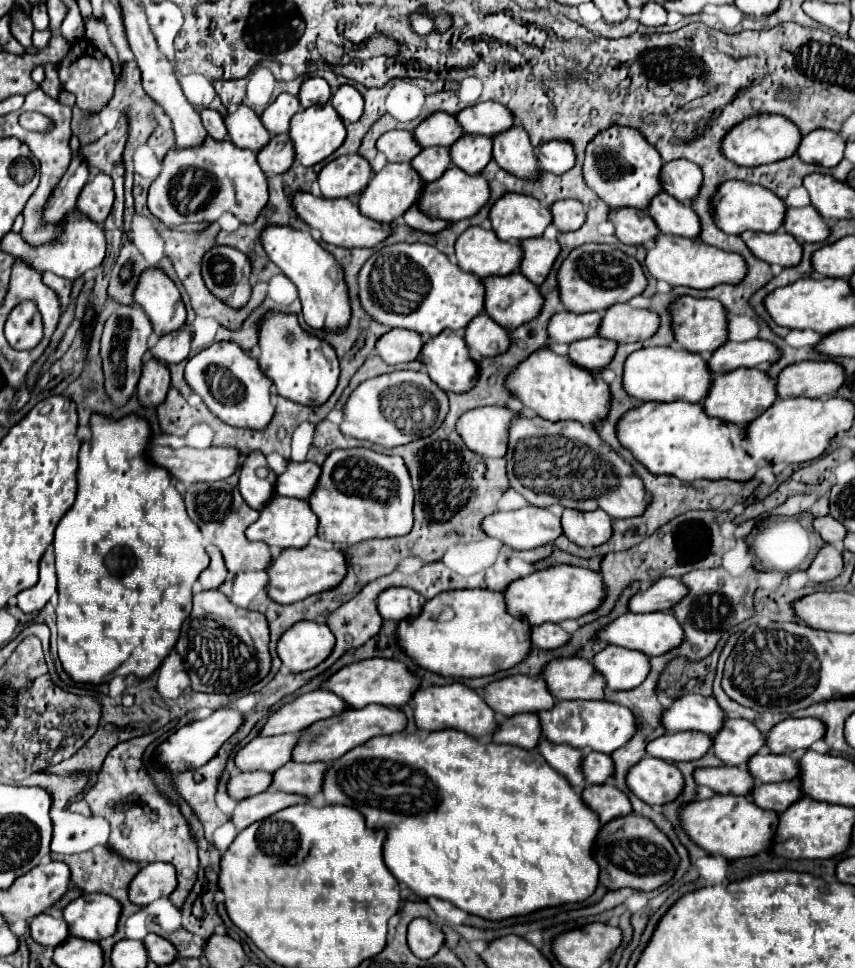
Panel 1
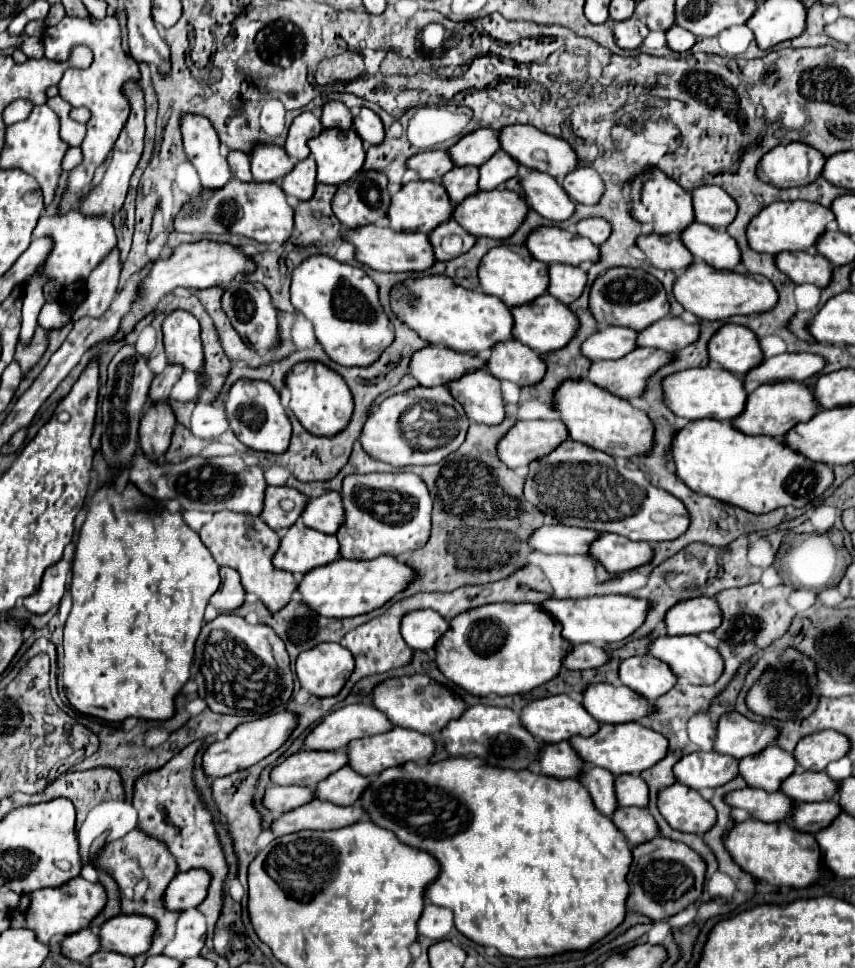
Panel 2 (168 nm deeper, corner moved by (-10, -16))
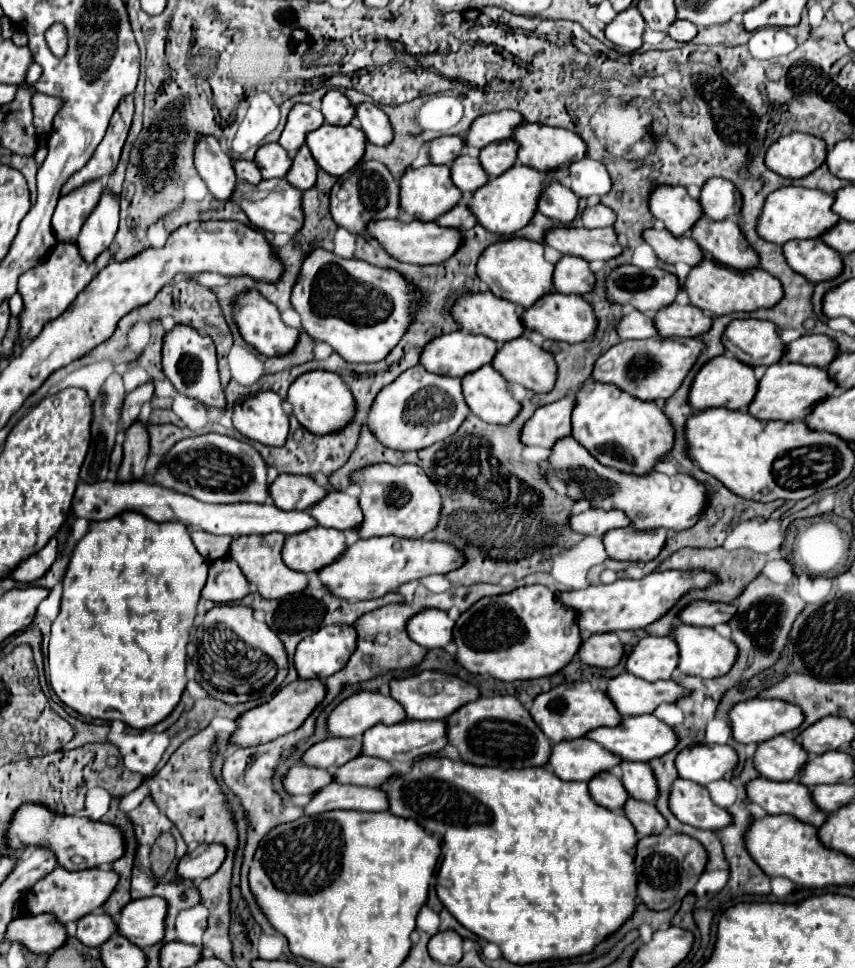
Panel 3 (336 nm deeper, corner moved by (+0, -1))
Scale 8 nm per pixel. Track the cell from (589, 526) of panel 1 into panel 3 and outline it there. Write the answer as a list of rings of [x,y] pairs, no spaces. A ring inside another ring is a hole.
[[[628,525],[604,533],[602,541],[610,559],[650,561],[660,553],[666,537],[668,535],[664,529],[638,531],[632,525]]]

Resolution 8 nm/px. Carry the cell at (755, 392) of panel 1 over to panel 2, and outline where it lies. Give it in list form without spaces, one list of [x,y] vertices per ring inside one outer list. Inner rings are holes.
[[[774,382],[762,384],[752,394],[748,394],[748,402],[744,412],[734,420],[734,426],[746,434],[766,434],[774,438],[786,436],[798,422],[810,420],[818,410],[818,400],[810,386],[804,382]]]

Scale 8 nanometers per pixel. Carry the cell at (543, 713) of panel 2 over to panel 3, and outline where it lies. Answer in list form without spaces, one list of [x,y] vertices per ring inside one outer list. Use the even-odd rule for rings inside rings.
[[[562,683],[546,693],[536,695],[530,707],[530,715],[552,743],[584,737],[590,729],[596,729],[602,725],[612,727],[620,723],[620,713],[612,707],[612,701],[608,699],[608,695],[604,691],[592,689],[590,683]]]

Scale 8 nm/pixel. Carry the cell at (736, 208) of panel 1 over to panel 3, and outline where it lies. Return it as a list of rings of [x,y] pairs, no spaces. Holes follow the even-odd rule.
[[[780,187],[770,193],[764,201],[764,209],[758,217],[756,231],[762,239],[784,245],[790,239],[814,239],[820,237],[826,229],[838,223],[838,215],[830,209],[834,203],[834,195],[828,195],[820,189],[806,189],[806,187]]]

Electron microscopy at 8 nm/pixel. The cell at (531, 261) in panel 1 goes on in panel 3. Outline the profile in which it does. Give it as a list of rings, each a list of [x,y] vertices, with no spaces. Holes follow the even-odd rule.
[[[562,255],[560,261],[554,265],[552,283],[554,289],[560,293],[584,295],[594,285],[594,273],[590,271],[588,261],[584,261],[582,257]]]

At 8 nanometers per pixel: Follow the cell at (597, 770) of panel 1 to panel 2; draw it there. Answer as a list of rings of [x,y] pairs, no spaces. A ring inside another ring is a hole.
[[[626,774],[616,778],[616,796],[620,806],[648,806],[648,788],[640,774]]]

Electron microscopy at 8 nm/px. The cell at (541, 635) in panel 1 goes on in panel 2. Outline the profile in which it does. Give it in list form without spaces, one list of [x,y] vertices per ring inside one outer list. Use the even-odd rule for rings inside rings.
[[[578,644],[574,650],[566,656],[564,668],[568,670],[588,670],[588,668],[600,668],[610,662],[610,654],[594,644]]]

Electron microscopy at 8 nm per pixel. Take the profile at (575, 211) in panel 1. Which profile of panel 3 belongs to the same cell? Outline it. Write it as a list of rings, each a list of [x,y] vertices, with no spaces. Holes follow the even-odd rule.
[[[598,203],[598,205],[590,205],[582,211],[582,225],[588,229],[596,229],[596,227],[610,227],[616,221],[616,215],[612,209],[608,209],[606,205]]]

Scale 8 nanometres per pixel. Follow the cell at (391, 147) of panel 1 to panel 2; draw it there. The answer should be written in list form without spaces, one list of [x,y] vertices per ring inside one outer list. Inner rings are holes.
[[[428,150],[428,152],[420,152],[420,154],[412,156],[408,160],[408,168],[416,170],[422,180],[438,182],[444,178],[446,172],[450,172],[454,168],[454,162],[448,152]]]

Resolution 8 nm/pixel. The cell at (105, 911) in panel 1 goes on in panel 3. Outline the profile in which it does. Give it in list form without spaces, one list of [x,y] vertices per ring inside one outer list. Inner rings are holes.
[[[160,897],[134,899],[120,911],[116,921],[118,933],[128,937],[140,949],[146,949],[164,937],[164,917],[166,901]]]

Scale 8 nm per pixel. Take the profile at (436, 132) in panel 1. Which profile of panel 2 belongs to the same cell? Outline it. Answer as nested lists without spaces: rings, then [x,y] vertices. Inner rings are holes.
[[[480,128],[476,132],[466,134],[448,152],[456,166],[482,166],[498,150],[500,150],[498,132],[492,128]]]

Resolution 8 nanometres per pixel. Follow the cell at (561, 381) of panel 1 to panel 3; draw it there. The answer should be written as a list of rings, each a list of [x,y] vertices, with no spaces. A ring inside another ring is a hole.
[[[584,383],[576,391],[572,437],[602,465],[636,475],[648,473],[674,443],[672,425],[654,401],[640,401],[616,385],[604,383]]]

